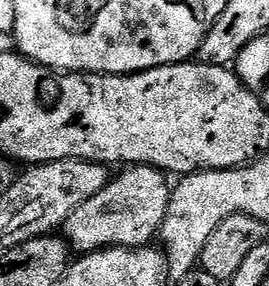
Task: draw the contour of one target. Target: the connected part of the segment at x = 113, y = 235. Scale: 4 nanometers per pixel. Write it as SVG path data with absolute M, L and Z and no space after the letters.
M129 166L110 179L109 184L95 198L83 202L79 210L67 217L63 225L63 236L70 249L77 254L102 252L104 248L144 248L158 239L163 218L167 214L171 180L166 173L148 166Z

